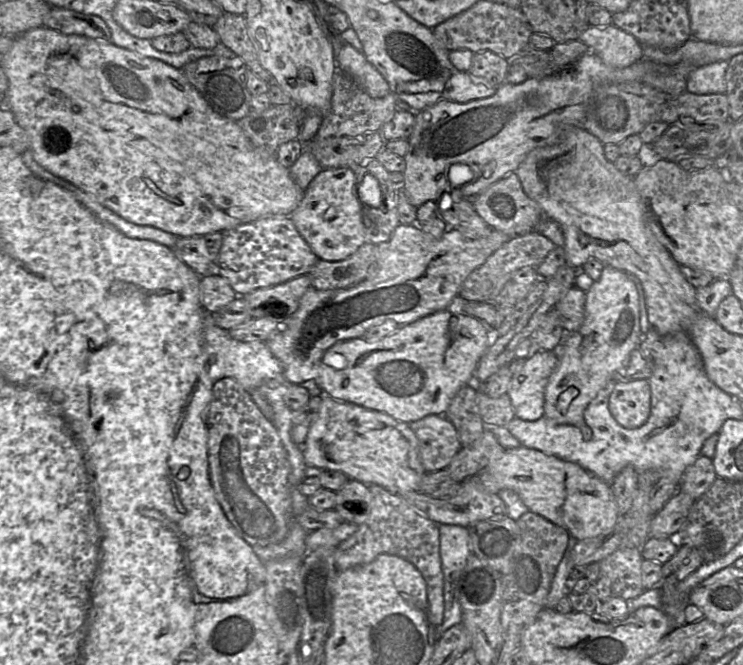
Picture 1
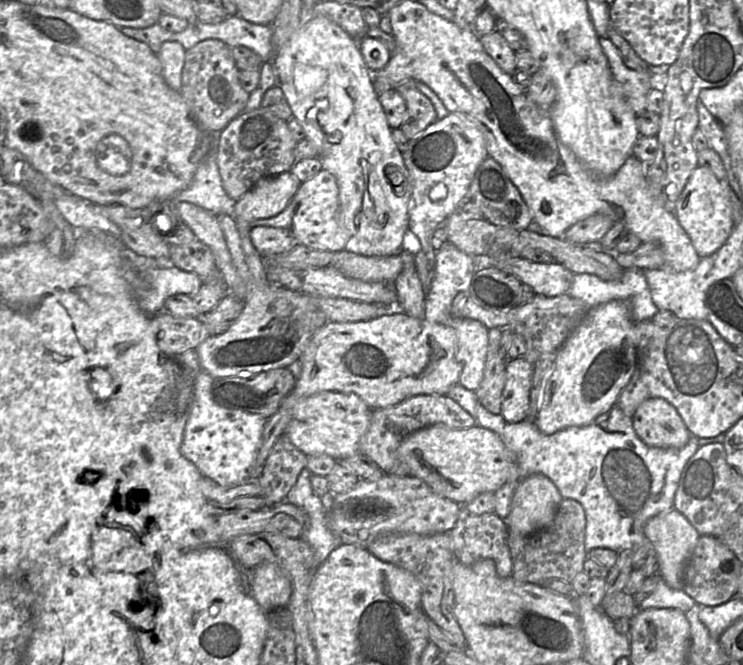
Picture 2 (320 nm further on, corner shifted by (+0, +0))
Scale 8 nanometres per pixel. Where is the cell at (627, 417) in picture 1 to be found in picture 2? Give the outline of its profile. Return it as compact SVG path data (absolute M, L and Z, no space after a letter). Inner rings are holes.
M663 398L645 400L631 419L638 437L651 447L682 448L692 437L676 408Z

